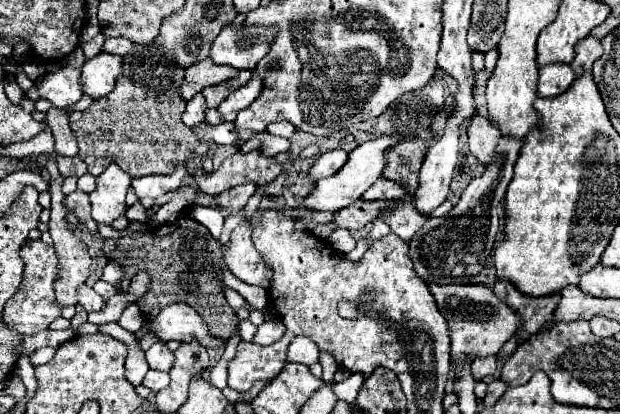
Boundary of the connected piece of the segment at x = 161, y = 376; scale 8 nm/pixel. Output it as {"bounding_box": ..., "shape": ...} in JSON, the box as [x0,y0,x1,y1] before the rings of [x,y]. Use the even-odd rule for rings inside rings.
{"bounding_box":[143,369,170,393],"shape":[[[150,369],[146,373],[145,379],[143,379],[143,385],[145,385],[145,387],[149,387],[153,393],[157,393],[157,391],[165,389],[169,383],[170,377],[167,372],[157,371],[153,369]]]}

